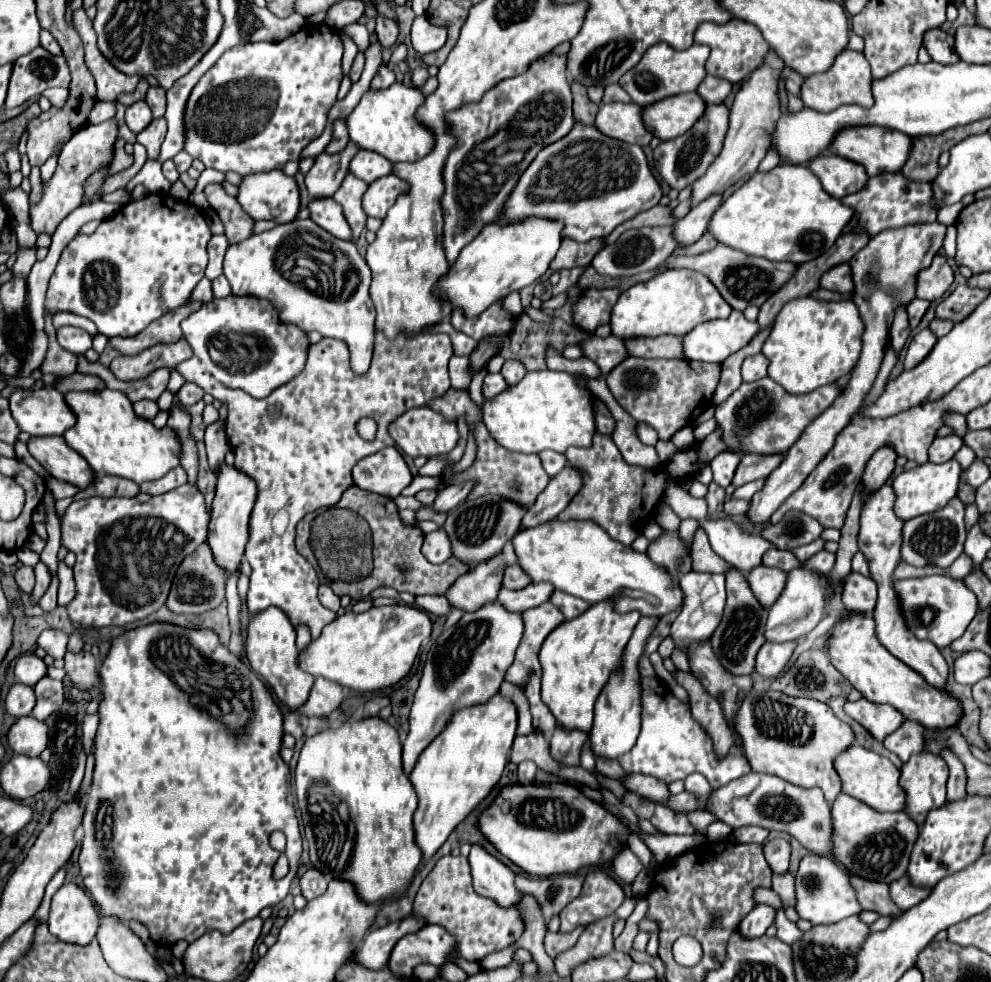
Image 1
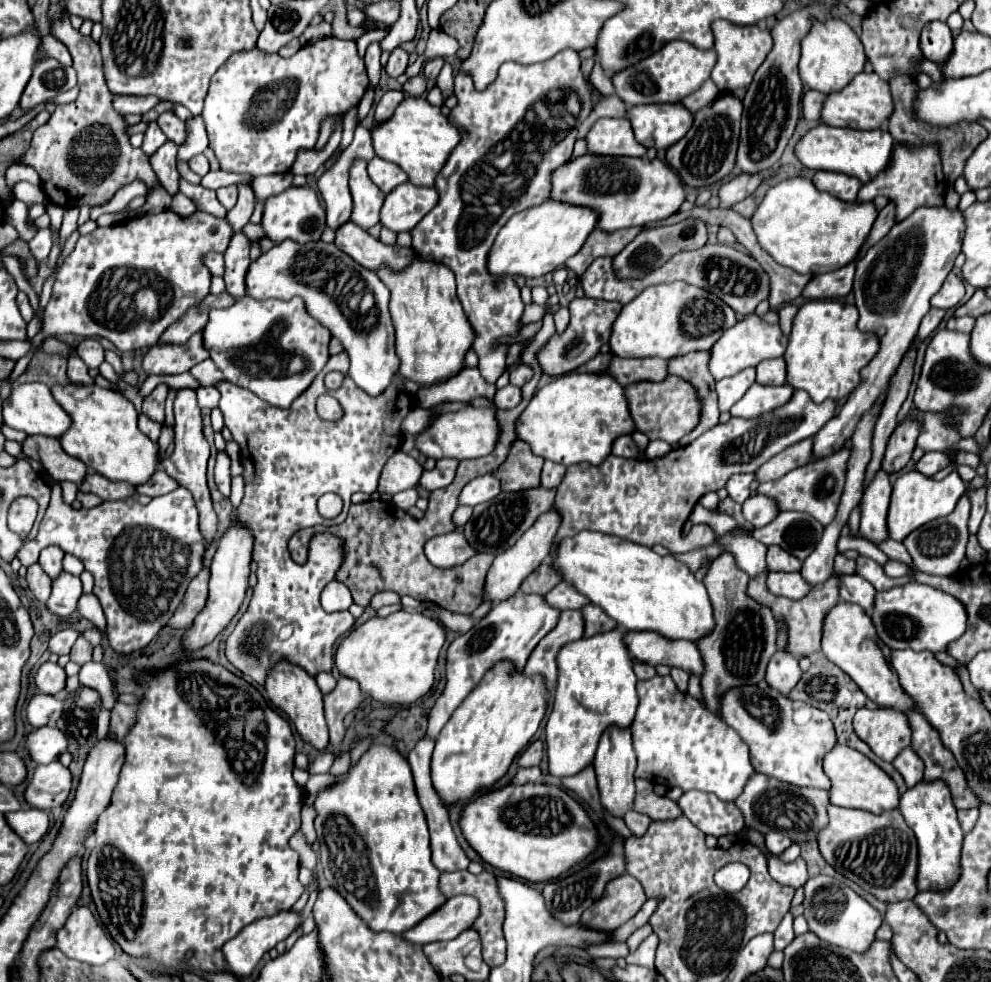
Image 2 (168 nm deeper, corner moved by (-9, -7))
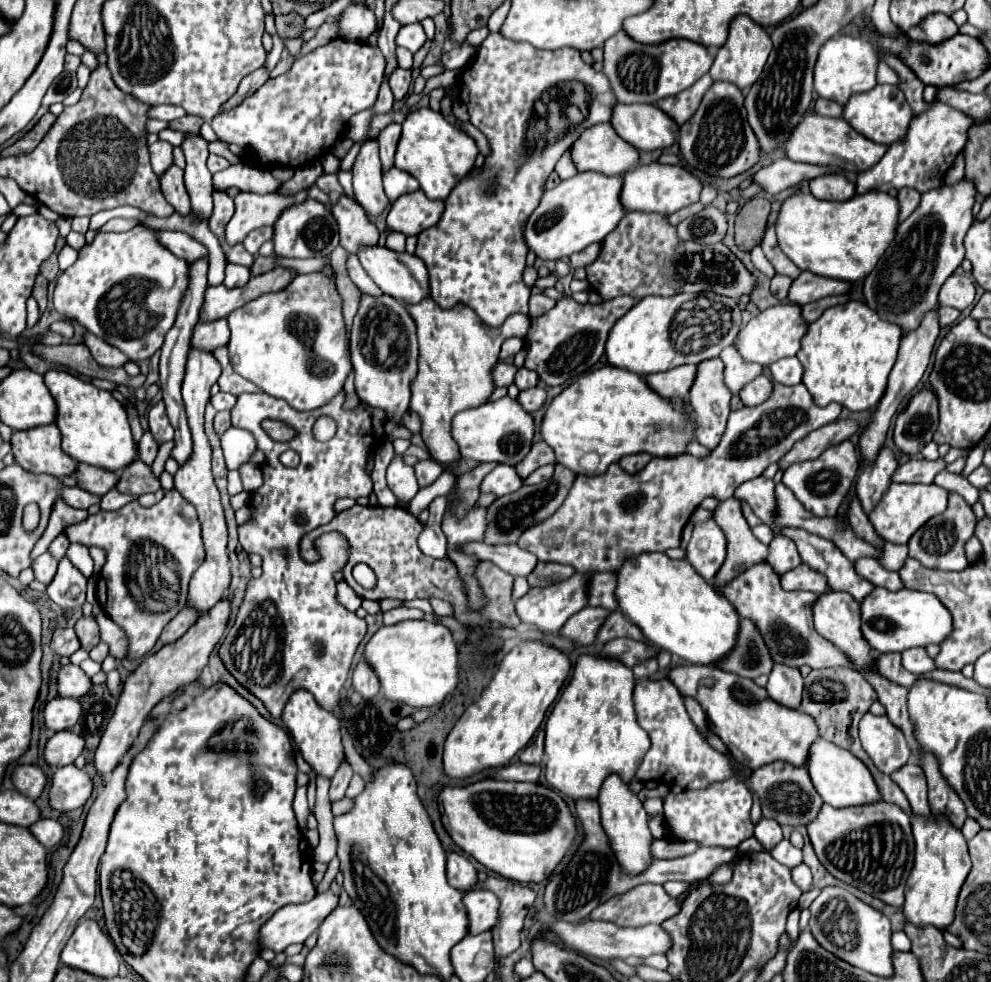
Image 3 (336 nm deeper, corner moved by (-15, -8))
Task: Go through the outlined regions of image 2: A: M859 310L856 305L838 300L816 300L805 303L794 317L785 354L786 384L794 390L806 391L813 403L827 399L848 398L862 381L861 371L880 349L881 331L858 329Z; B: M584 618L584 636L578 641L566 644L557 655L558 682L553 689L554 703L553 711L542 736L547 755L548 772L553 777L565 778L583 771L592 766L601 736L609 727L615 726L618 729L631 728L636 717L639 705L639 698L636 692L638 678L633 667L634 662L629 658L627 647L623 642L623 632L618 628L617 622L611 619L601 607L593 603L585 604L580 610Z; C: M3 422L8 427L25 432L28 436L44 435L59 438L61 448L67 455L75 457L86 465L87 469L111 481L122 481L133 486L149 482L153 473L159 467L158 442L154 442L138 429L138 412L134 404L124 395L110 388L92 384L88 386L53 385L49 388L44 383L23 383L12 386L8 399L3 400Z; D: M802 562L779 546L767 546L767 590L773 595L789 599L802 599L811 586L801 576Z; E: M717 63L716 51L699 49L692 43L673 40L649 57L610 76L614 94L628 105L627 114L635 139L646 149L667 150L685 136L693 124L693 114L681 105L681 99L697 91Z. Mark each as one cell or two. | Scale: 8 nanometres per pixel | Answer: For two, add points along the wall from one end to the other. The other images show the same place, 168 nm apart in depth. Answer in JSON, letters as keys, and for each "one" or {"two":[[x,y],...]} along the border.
{"A":"one","B":{"two":[[617,628],[597,632],[587,637],[583,636]]},"C":{"two":[[51,388],[50,393],[52,397],[70,419],[69,425],[60,435],[60,438]]},"D":{"two":[[799,571],[783,571],[768,572]]},"E":{"two":[[679,102],[644,103],[628,108]]}}

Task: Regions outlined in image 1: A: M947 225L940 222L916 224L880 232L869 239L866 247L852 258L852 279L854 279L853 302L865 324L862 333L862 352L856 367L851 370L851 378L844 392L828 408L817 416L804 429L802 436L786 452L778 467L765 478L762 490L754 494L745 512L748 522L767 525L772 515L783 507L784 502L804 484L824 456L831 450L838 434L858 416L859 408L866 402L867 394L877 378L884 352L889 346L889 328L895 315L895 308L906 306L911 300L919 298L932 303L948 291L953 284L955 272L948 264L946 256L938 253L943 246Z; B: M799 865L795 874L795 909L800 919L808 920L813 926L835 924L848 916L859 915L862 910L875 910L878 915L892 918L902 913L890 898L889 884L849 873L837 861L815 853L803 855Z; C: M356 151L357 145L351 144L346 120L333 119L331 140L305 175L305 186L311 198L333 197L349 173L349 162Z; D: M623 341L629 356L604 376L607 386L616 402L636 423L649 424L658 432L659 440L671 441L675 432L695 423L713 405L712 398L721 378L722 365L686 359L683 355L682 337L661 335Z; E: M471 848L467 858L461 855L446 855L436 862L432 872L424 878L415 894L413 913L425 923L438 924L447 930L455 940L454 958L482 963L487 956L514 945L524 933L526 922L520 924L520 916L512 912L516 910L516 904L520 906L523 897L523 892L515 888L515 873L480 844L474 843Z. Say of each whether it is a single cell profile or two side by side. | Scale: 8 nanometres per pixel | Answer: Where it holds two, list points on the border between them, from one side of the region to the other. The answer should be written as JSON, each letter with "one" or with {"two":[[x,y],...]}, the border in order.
{"A":{"two":[[937,252],[931,261],[915,276],[915,297]]},"B":{"two":[[849,873],[848,881],[854,890],[855,898],[863,909]]},"C":{"two":[[350,144],[340,154],[323,151]]},"D":{"two":[[629,355],[639,357],[684,357]]},"E":{"two":[[467,858],[473,889],[479,895],[492,898],[501,906],[513,907]]}}

